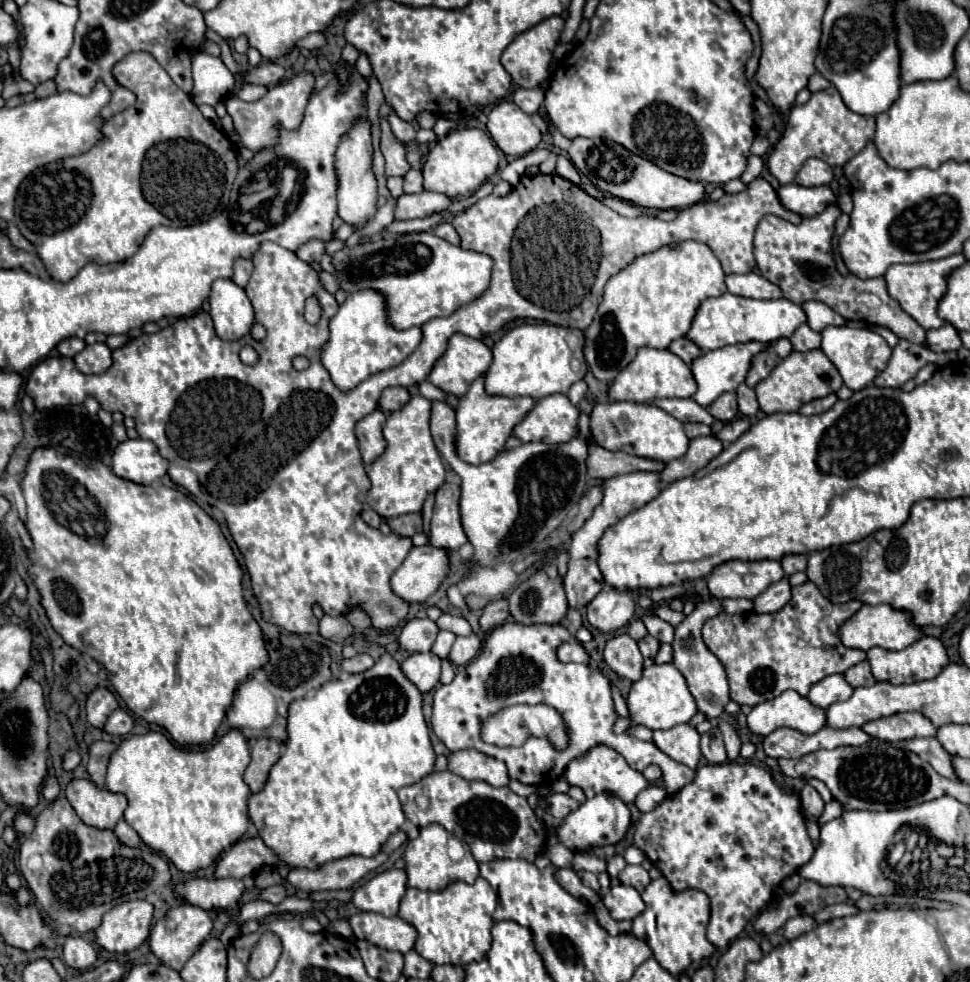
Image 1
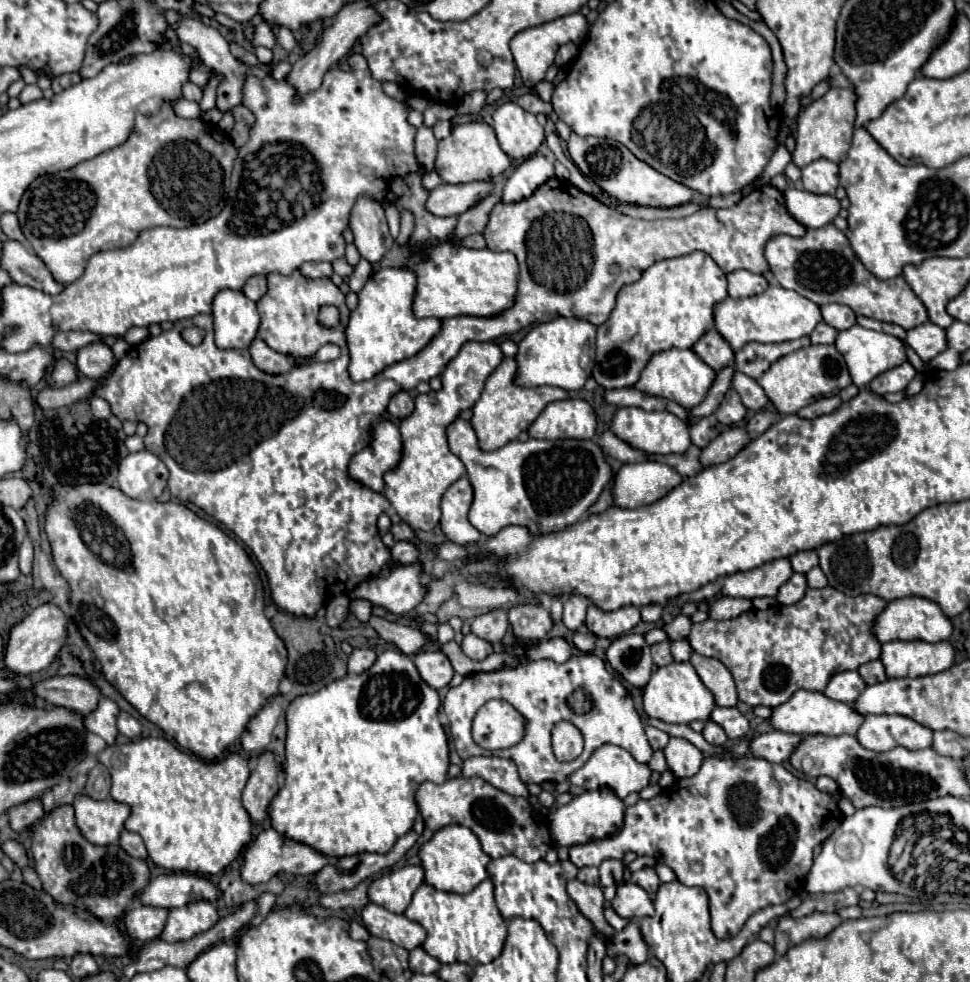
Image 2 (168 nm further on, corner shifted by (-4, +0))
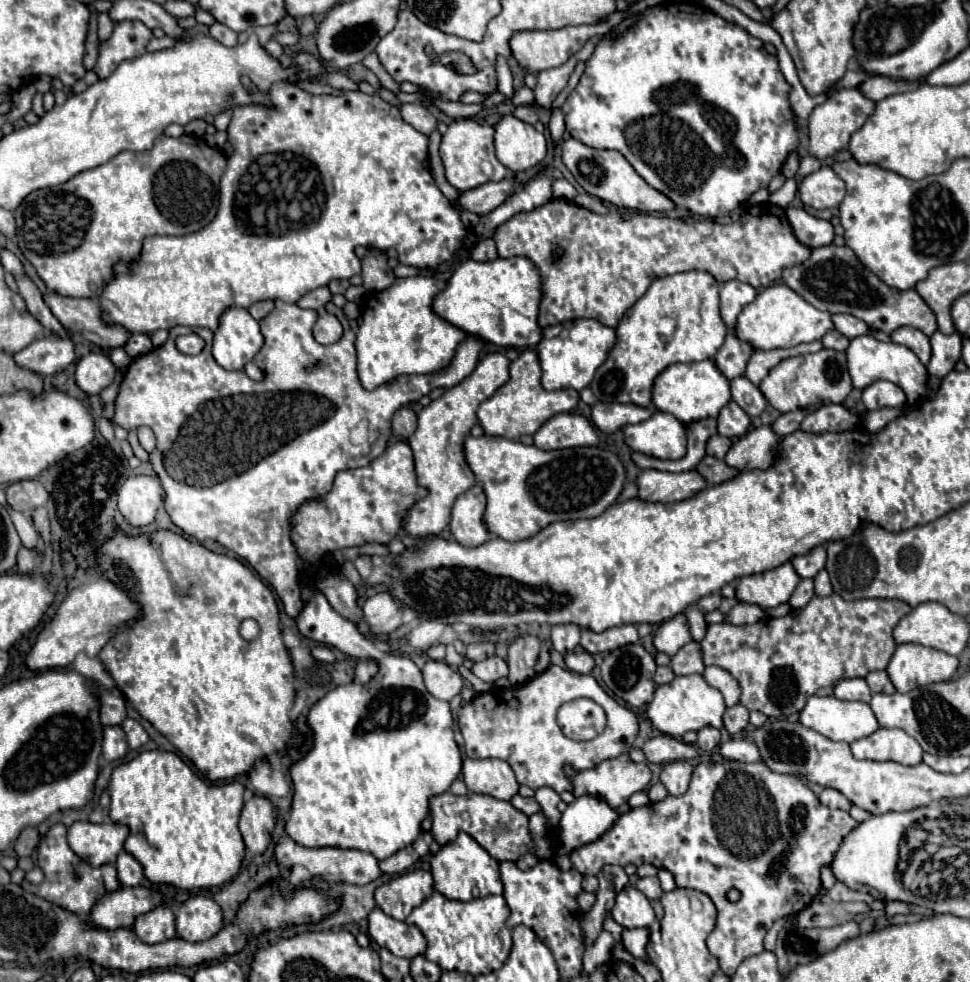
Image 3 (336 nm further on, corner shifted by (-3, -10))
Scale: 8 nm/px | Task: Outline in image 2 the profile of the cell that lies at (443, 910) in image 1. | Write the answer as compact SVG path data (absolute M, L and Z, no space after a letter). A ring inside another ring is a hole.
M489 878L483 880L469 894L439 892L427 884L421 884L413 894L409 908L405 910L405 916L409 920L419 922L427 930L427 940L423 942L423 950L443 964L453 964L453 962L463 962L469 966L489 964L501 954L507 936L507 924L497 910L493 884Z

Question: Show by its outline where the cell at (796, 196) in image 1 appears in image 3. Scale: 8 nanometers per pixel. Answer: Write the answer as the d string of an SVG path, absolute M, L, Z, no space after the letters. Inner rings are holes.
M790 206L786 210L790 226L794 230L794 236L808 248L820 248L820 246L828 246L834 238L834 228L830 222L814 218L812 214L808 214L802 208L794 208Z

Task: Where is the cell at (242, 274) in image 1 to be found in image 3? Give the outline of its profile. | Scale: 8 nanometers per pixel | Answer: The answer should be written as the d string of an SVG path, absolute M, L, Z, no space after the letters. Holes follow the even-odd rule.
M264 300L264 302L256 302L254 306L248 308L248 312L256 318L256 320L262 320L266 314L270 314L274 310L274 302L272 300Z

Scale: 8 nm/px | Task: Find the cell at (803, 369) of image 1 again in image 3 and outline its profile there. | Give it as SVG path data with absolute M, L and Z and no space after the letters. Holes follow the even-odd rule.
M824 348L814 354L784 358L760 382L760 390L766 396L766 400L780 412L818 408L822 404L842 404L842 400L852 390L852 380L846 368L846 354Z

